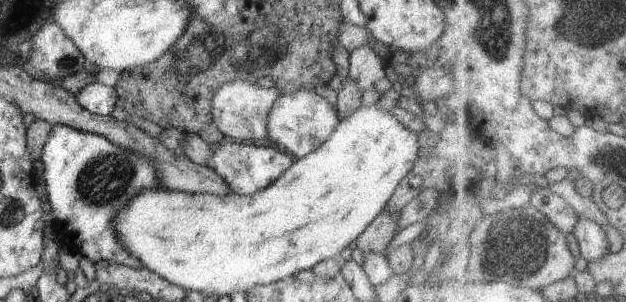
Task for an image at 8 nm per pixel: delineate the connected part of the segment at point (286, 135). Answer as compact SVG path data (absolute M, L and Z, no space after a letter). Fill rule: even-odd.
M309 89L296 90L290 94L278 96L270 114L268 114L268 140L278 144L279 148L294 158L302 158L320 148L339 123L334 105L321 95Z

